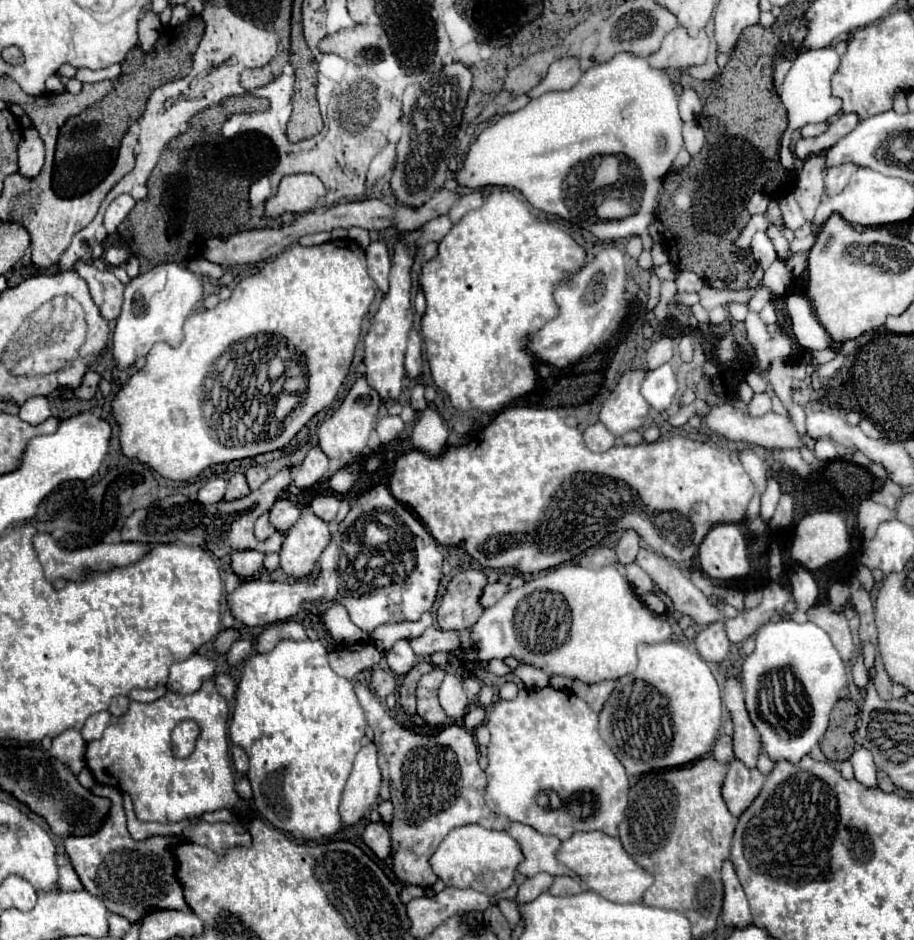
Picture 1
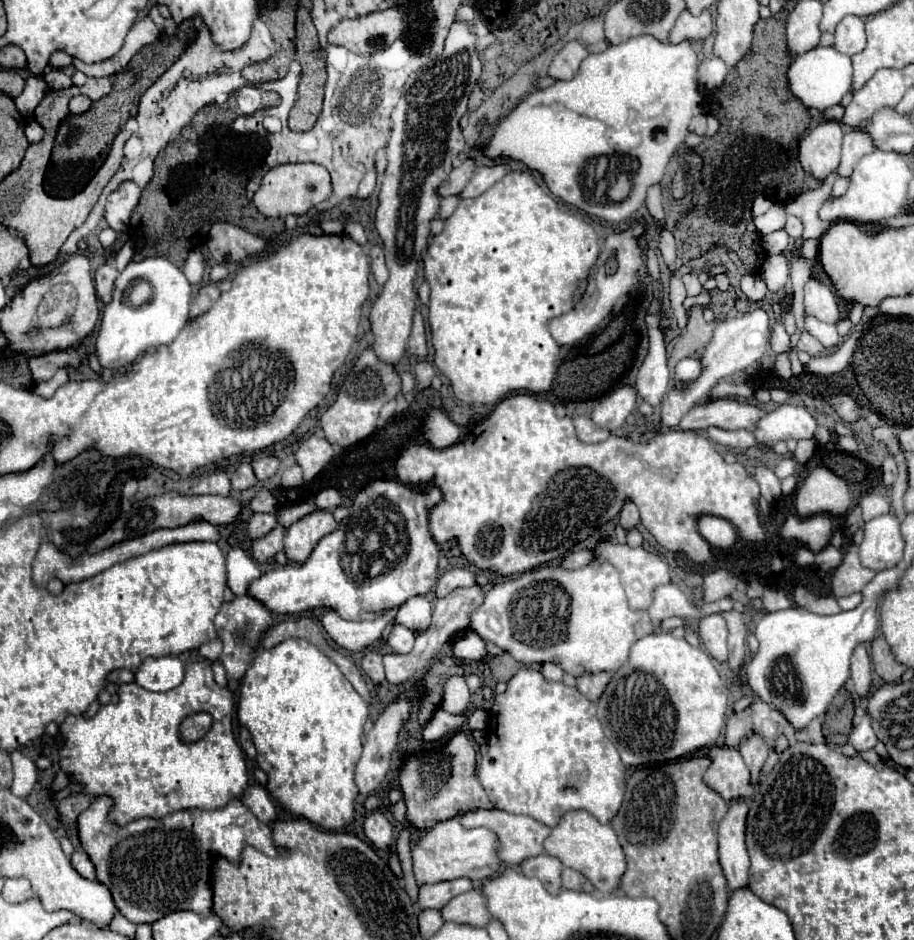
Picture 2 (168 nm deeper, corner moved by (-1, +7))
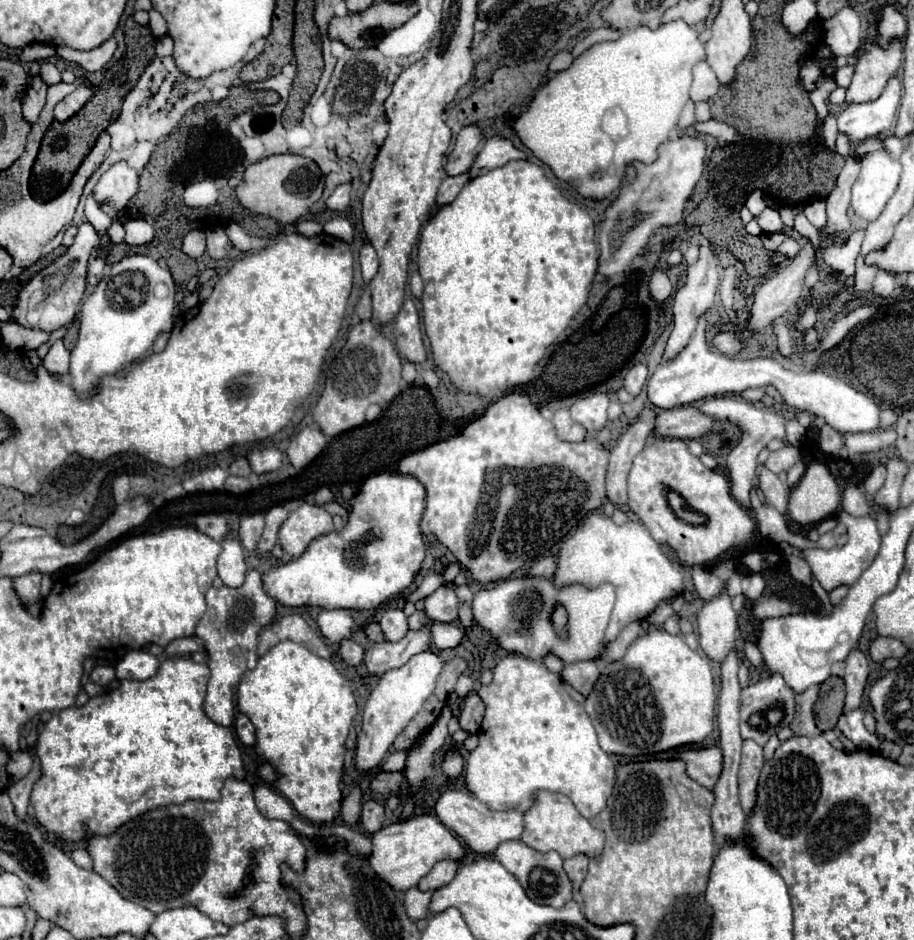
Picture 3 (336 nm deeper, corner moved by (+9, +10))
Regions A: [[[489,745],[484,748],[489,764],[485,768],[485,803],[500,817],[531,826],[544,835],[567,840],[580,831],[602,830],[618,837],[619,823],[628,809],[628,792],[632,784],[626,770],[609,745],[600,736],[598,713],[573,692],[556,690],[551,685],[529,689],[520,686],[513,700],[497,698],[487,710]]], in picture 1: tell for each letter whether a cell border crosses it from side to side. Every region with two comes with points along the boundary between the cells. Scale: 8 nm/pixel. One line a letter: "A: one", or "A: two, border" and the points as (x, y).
A: one

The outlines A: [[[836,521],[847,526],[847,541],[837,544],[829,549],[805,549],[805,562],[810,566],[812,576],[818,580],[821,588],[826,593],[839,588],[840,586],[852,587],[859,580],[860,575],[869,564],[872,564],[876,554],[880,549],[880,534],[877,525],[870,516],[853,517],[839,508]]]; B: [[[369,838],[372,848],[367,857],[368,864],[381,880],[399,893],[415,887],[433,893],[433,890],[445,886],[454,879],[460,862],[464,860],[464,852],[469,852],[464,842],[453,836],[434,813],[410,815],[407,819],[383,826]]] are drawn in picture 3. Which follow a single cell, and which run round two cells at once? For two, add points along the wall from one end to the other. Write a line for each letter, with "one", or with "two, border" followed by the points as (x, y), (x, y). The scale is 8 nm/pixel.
A: one
B: two, border (459, 862), (449, 856), (439, 859), (416, 884), (417, 886)

